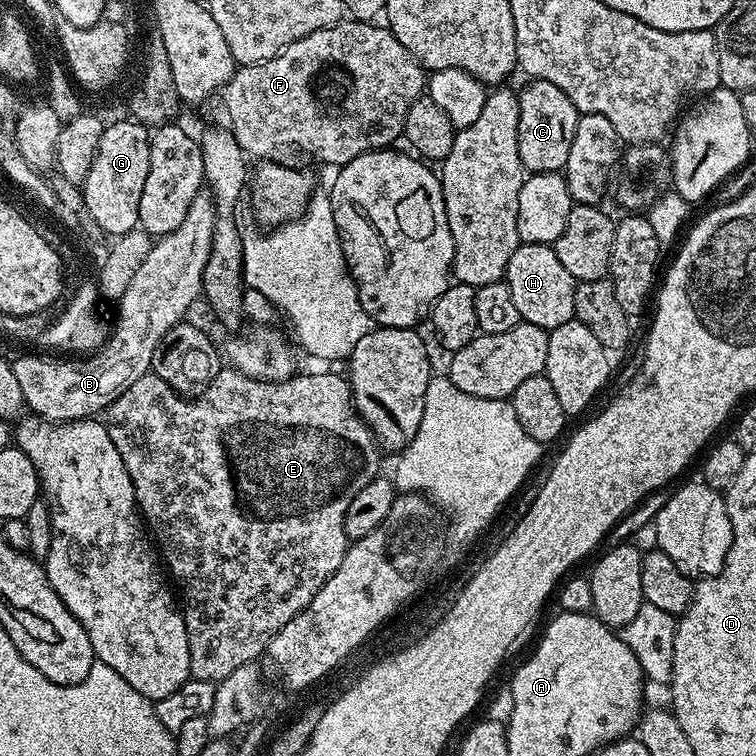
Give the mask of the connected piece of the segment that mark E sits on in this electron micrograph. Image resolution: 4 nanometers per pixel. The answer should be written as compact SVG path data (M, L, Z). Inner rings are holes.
M224 366L202 395L189 398L179 396L173 388L166 386L166 382L162 382L162 378L149 374L138 378L138 382L122 390L122 394L118 394L118 398L114 398L114 402L106 410L106 427L118 454L122 454L126 474L130 474L130 482L136 495L136 507L158 545L159 555L174 584L176 579L175 587L178 589L179 599L180 596L184 599L182 611L190 646L191 679L219 682L234 674L238 666L259 661L259 656L265 655L268 644L278 634L278 630L282 630L286 622L293 620L310 603L314 594L322 590L330 574L334 574L334 570L342 566L342 558L350 543L344 529L346 509L354 494L358 494L358 490L362 490L366 482L381 475L381 449L352 403L352 388L347 379L343 375L335 376L332 372L316 372L313 376L300 375L293 374L289 380L255 380L242 374L237 368Z

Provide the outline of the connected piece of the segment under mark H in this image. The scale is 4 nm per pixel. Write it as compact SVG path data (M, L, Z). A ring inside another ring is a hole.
M521 244L514 250L506 266L504 280L510 286L510 295L514 298L514 307L518 309L521 321L549 330L570 322L575 317L575 290L577 280L558 262L558 254L551 244Z

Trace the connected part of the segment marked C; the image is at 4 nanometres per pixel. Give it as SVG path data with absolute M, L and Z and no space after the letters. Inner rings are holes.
M529 79L524 89L519 89L520 117L518 118L518 154L522 158L525 173L560 172L570 158L570 142L574 142L574 130L578 130L581 113L577 112L574 102L554 86L554 82Z

